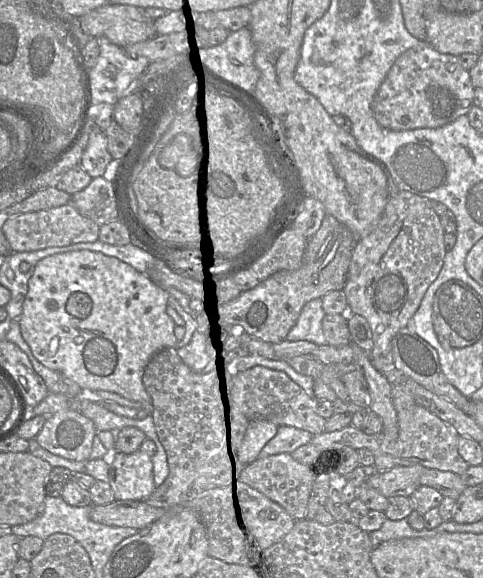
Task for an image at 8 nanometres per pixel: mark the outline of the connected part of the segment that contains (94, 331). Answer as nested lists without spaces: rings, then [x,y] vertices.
[[[88,249],[57,253],[41,259],[35,266],[28,286],[28,292],[23,303],[23,312],[18,321],[22,336],[31,348],[35,358],[47,368],[61,372],[82,390],[105,390],[117,393],[130,401],[138,402],[151,415],[152,399],[143,385],[143,374],[145,367],[156,353],[168,348],[177,349],[176,325],[169,314],[167,314],[168,306],[174,308],[174,305],[178,304],[177,300],[131,265],[115,257]]]

